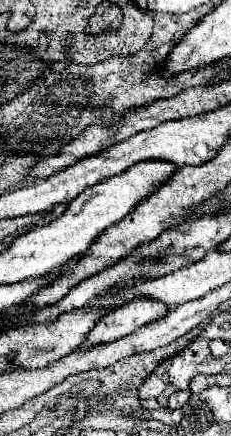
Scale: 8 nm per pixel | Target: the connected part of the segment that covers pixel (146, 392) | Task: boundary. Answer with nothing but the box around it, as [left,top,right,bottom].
[138,374,164,398]

